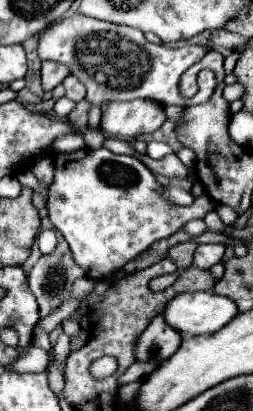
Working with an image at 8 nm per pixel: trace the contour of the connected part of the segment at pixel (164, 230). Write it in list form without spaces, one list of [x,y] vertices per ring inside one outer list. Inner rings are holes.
[[[105,148],[91,150],[75,150],[75,152],[59,152],[53,156],[55,162],[55,176],[53,184],[49,186],[49,200],[47,200],[47,212],[53,226],[63,234],[67,240],[75,262],[87,270],[89,278],[103,280],[113,270],[123,268],[129,260],[133,260],[137,254],[145,252],[153,242],[171,236],[177,232],[183,224],[187,224],[193,218],[203,218],[205,212],[215,208],[215,202],[209,200],[207,194],[199,196],[191,206],[173,206],[161,198],[161,186],[155,180],[155,176],[149,172],[149,168],[131,156],[117,156]]]

